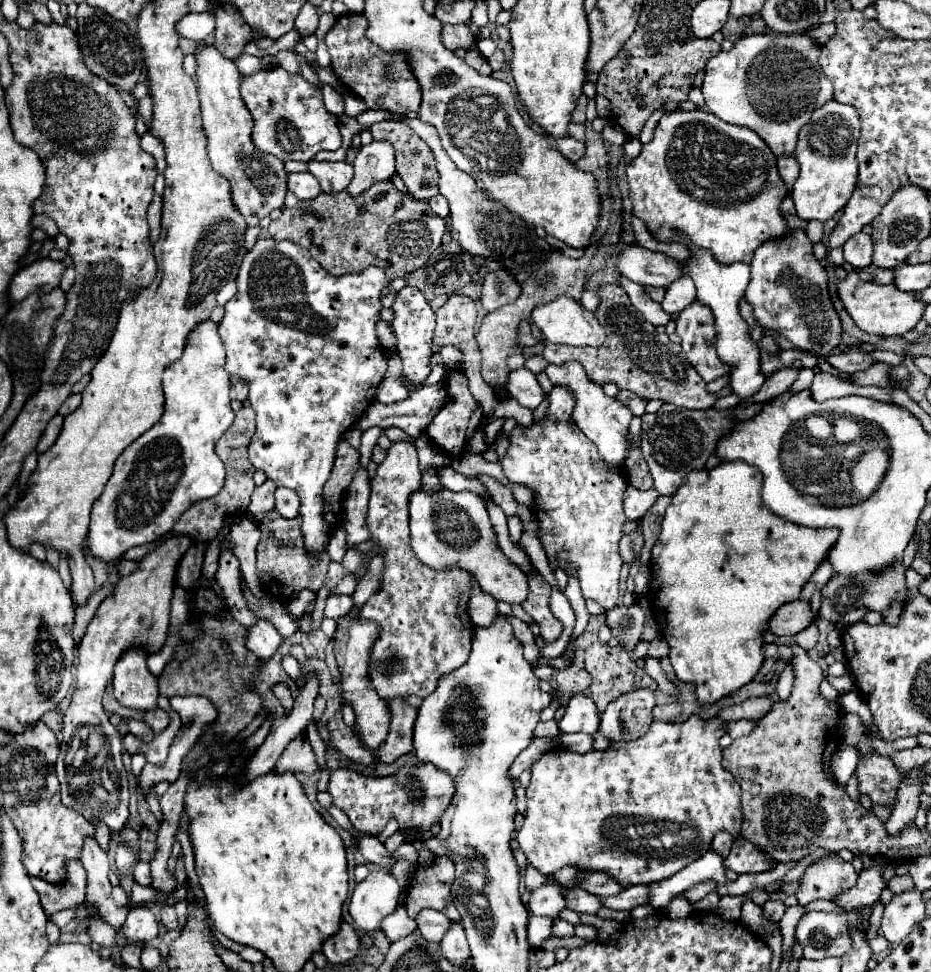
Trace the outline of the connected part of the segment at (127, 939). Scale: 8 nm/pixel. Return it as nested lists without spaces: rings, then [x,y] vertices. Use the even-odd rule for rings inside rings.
[[[143,908],[129,910],[123,930],[117,932],[117,944],[125,948],[131,942],[149,942],[157,936],[157,928],[159,922],[151,910],[143,910]]]

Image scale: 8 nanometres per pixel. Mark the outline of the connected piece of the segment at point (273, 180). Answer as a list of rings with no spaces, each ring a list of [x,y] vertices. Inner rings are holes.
[[[203,46],[195,50],[195,60],[195,82],[201,98],[203,130],[207,136],[207,152],[211,166],[221,176],[229,178],[233,206],[237,206],[237,212],[245,218],[247,226],[257,226],[259,220],[271,210],[283,208],[283,200],[287,194],[287,172],[283,168],[283,162],[275,156],[255,152],[255,146],[251,142],[253,118],[239,94],[241,74],[235,62],[225,58],[215,46]]]

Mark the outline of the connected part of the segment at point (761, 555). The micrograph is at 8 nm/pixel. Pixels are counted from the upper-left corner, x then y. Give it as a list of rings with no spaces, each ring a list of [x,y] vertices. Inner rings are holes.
[[[741,460],[723,462],[723,464],[717,464],[711,470],[691,472],[685,478],[683,486],[677,490],[677,494],[673,494],[673,500],[671,500],[661,523],[661,532],[659,538],[657,538],[657,544],[652,550],[651,590],[649,590],[651,612],[657,620],[657,624],[661,624],[661,634],[669,644],[669,658],[671,658],[671,664],[673,664],[677,678],[681,682],[689,682],[689,684],[695,686],[699,704],[717,702],[721,696],[727,696],[733,690],[751,682],[751,678],[757,674],[757,670],[763,662],[763,652],[761,652],[763,638],[761,638],[761,634],[767,628],[767,620],[773,616],[773,612],[781,604],[799,598],[803,584],[809,580],[809,576],[815,572],[815,568],[825,560],[827,550],[833,546],[833,540],[837,540],[837,536],[839,536],[839,532],[835,528],[805,528],[805,526],[799,526],[799,524],[793,524],[793,522],[787,522],[783,518],[775,516],[767,506],[763,506],[759,492],[761,492],[761,472],[753,466],[749,466],[747,462],[741,462]]]

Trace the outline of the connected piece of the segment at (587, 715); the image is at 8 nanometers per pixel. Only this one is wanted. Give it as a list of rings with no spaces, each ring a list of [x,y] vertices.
[[[577,694],[565,708],[565,716],[559,722],[563,734],[571,732],[585,732],[595,734],[599,730],[599,714],[591,698],[585,694]]]

